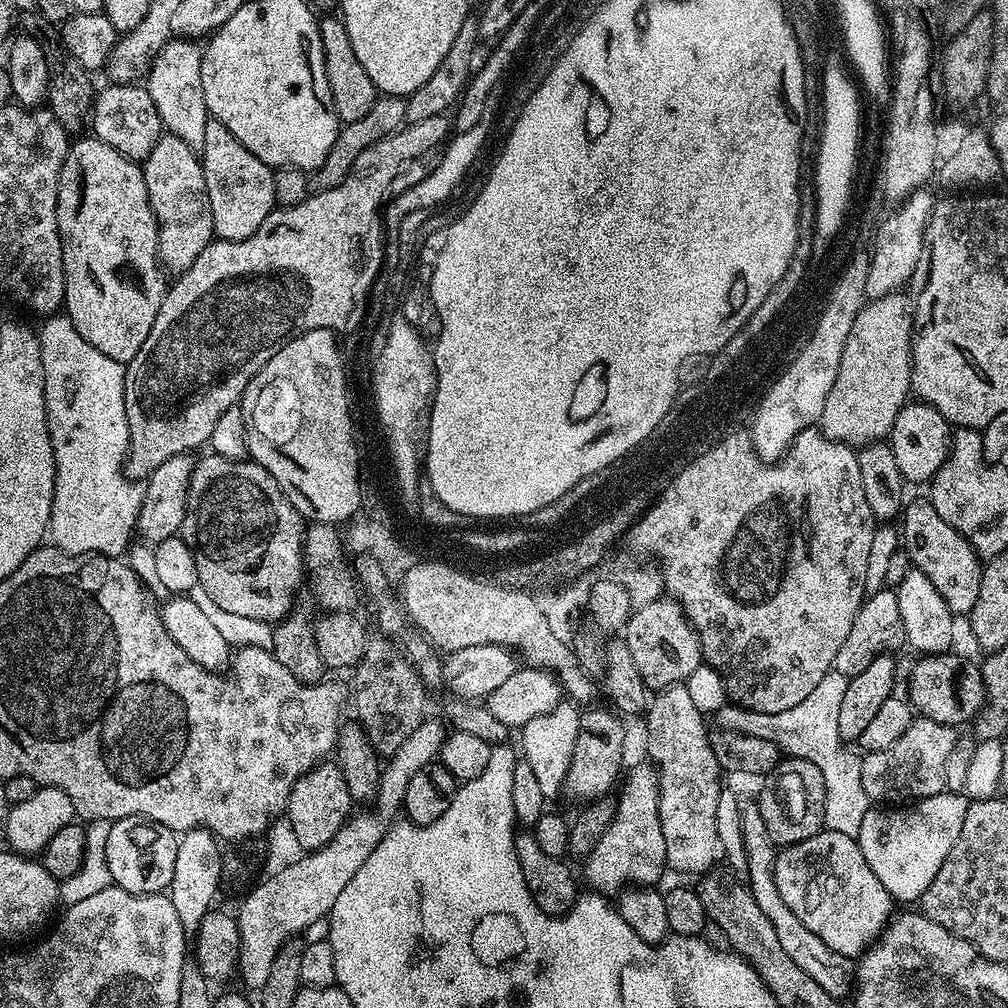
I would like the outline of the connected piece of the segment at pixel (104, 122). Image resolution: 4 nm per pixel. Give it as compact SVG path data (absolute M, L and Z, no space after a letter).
M109 83L109 88L104 88L95 93L92 102L92 115L90 128L93 128L95 139L114 146L126 158L143 162L154 150L154 146L165 131L164 124L158 118L158 106L154 106L154 98L150 98L147 87L139 83L117 84Z

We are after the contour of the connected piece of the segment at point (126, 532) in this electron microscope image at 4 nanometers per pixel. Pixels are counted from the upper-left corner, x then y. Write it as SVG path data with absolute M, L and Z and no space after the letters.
M52 314L47 317L48 320L44 324L44 329L39 329L38 335L40 338L40 357L42 358L42 370L44 371L44 397L46 398L46 418L48 419L48 433L50 434L50 442L54 446L54 462L56 463L56 481L54 482L54 498L52 499L52 513L50 514L50 540L55 547L61 552L69 552L71 556L86 556L95 554L98 556L114 556L117 558L123 557L124 551L128 548L128 543L131 542L132 536L134 540L134 529L138 522L138 514L142 510L142 498L144 497L144 484L130 480L124 474L124 462L128 458L128 423L126 422L126 402L124 401L124 369L125 365L119 364L114 358L106 358L106 354L102 354L102 350L94 350L94 346L90 346L90 342L86 342L86 338L82 338L82 334L78 334L78 330L74 330L74 326L70 322L67 314Z

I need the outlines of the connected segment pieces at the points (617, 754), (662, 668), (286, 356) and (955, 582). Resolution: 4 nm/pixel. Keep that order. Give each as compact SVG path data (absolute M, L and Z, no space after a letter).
M592 706L581 711L578 742L574 742L574 758L570 758L570 770L566 770L562 789L565 797L573 796L576 800L582 800L581 802L591 802L600 797L607 797L612 792L611 788L617 787L622 769L625 767L623 724L625 721L615 711L607 712L604 708L596 707Z
M653 598L641 603L631 613L622 638L630 646L634 666L638 666L638 674L649 690L687 682L690 674L694 674L694 670L698 670L702 663L698 634L680 605L671 598Z
M313 332L312 335L303 337L302 340L291 340L278 354L274 354L274 358L270 358L270 362L266 362L266 366L262 366L262 370L258 370L258 374L254 374L254 378L246 386L244 396L239 402L248 423L249 457L255 463L262 465L276 479L288 501L299 510L301 516L318 524L343 525L343 520L344 523L351 521L354 510L360 504L356 478L362 473L362 466L360 466L360 452L356 449L356 440L352 437L352 416L348 413L348 386L350 386L350 376L341 375L340 361L337 360L332 337L328 336L326 332Z
M927 499L916 500L912 505L909 503L903 509L903 520L902 551L910 558L913 569L926 574L926 578L934 582L934 590L942 594L953 614L971 612L974 602L978 602L982 560L976 555L968 539L954 530L954 526L950 526L950 522L946 522Z

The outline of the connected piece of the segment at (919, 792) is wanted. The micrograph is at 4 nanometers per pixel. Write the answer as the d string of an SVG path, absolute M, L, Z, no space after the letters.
M916 718L906 734L894 742L894 746L886 746L886 750L864 752L862 786L869 801L884 806L900 806L945 791L949 787L948 763L956 752L956 732L957 729L951 724Z

